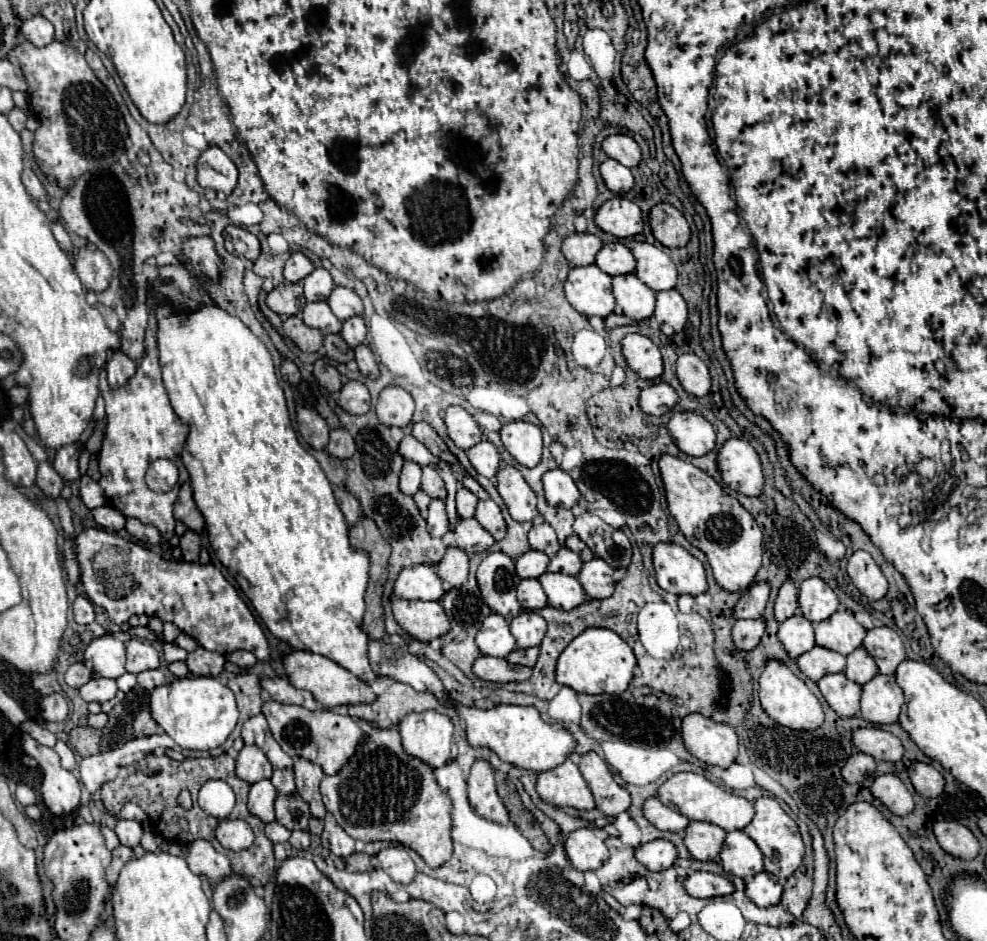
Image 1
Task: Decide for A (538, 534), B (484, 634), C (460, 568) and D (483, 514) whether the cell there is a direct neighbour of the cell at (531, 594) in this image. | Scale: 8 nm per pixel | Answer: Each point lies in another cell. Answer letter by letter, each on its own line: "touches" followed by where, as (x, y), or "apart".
A: apart
B: apart
C: apart
D: apart

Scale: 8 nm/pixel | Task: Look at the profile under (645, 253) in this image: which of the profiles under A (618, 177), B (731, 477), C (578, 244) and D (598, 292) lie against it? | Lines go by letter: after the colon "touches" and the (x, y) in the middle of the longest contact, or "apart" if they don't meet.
A: apart
B: apart
C: apart
D: apart

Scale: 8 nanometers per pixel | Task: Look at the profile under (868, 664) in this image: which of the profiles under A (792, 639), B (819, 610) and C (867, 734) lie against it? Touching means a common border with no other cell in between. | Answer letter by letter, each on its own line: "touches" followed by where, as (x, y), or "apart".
A: apart
B: apart
C: apart

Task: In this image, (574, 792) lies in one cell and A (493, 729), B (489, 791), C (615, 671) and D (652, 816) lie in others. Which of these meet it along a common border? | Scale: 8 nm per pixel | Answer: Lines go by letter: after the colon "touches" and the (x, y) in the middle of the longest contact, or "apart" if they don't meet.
A: touches (554, 767)
B: apart
C: apart
D: apart

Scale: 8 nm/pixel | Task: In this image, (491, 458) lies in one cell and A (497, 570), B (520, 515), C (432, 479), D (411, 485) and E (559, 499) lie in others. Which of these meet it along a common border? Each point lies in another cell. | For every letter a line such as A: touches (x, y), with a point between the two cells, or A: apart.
A: apart
B: touches (496, 471)
C: apart
D: apart
E: apart

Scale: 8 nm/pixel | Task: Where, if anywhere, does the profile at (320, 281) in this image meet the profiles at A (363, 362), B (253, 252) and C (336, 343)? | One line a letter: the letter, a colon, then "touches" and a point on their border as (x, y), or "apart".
A: apart
B: apart
C: apart

